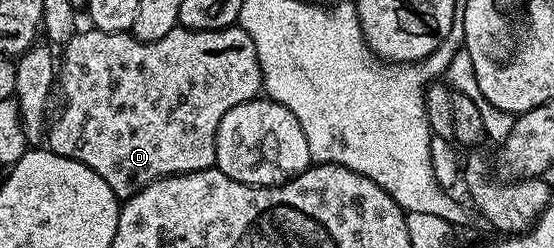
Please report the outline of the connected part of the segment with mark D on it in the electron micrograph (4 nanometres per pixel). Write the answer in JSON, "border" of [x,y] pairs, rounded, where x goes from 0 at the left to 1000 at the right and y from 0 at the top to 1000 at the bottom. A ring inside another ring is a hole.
{"border":[[[164,109],[155,125],[139,125],[116,185],[105,246],[105,359],[116,371],[116,427],[108,440],[108,460],[85,508],[83,585],[96,617],[114,633],[132,633],[141,657],[155,657],[206,770],[206,786],[218,802],[240,794],[256,754],[278,738],[287,714],[312,714],[323,698],[348,698],[366,681],[381,681],[390,657],[390,548],[394,544],[394,496],[401,496],[401,464],[415,448],[430,415],[460,407],[473,375],[473,315],[469,302],[469,258],[466,254],[466,206],[458,206],[458,157],[444,141],[444,125],[431,109],[413,109],[408,117],[336,117],[319,109],[292,141],[292,157],[276,165],[251,165],[229,133],[193,133],[182,117]]]}

